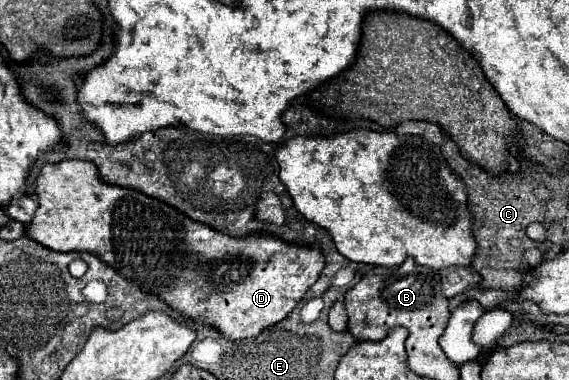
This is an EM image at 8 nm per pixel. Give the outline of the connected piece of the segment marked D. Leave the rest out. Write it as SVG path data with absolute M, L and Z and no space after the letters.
M82 159L44 165L36 179L36 193L38 213L34 215L34 225L26 229L34 241L52 251L94 253L122 277L134 281L144 293L156 295L174 311L210 325L228 341L254 339L262 329L282 321L316 283L326 265L318 245L298 245L268 233L248 233L244 237L224 235L204 223L192 221L164 201L136 189L104 183L94 163Z

